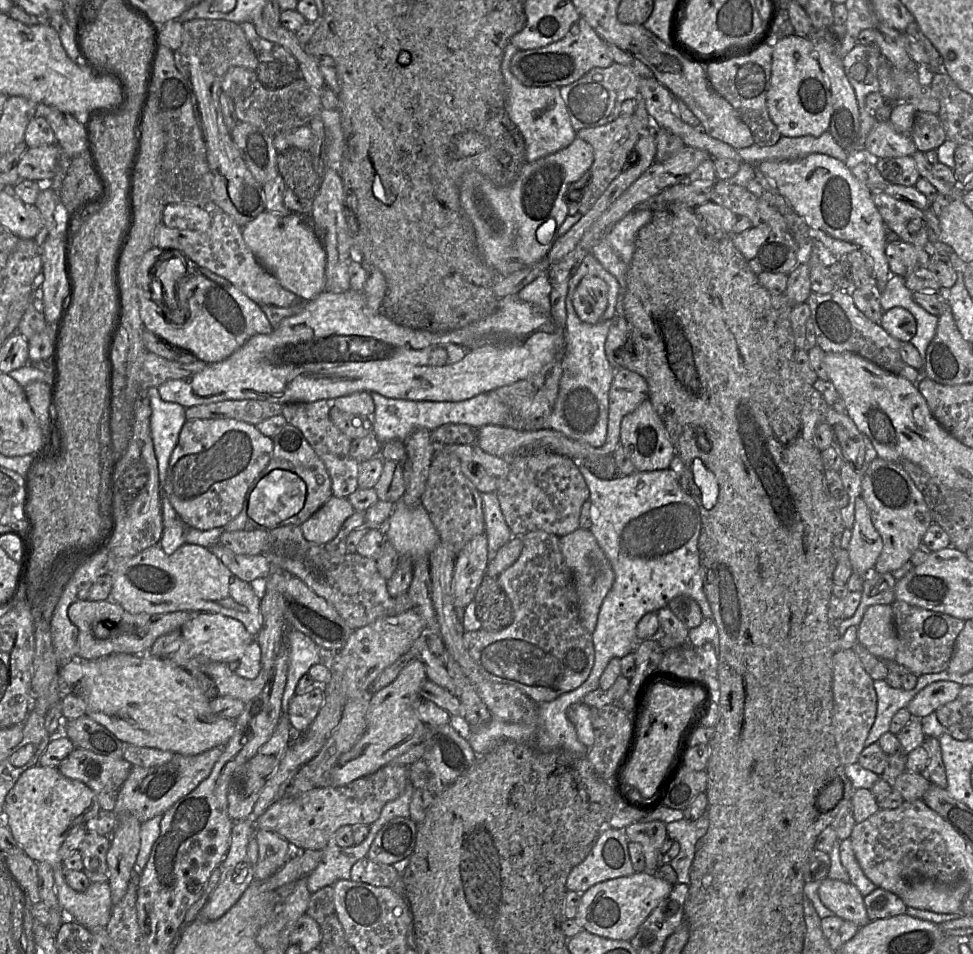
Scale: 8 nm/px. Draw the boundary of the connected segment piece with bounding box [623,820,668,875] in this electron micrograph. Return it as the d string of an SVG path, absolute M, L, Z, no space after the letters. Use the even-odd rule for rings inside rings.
M662 821L637 822L623 830L627 839L639 843L645 857L645 870L651 875L660 866L660 850L667 836L666 824Z

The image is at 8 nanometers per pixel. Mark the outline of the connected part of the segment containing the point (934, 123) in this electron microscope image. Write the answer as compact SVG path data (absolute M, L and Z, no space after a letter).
M923 111L916 112L911 137L921 152L937 149L947 139L938 115Z

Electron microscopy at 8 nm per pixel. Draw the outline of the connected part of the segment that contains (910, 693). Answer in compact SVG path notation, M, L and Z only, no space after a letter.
M884 679L873 681L873 685L877 696L877 711L874 723L865 740L865 746L877 742L882 734L889 731L894 714L906 707L916 696L916 689L892 688Z

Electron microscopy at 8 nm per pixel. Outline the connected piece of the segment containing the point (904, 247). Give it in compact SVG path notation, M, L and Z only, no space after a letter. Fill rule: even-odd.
M903 241L887 243L885 255L890 272L902 277L919 268L927 268L930 259L930 254L925 248Z

